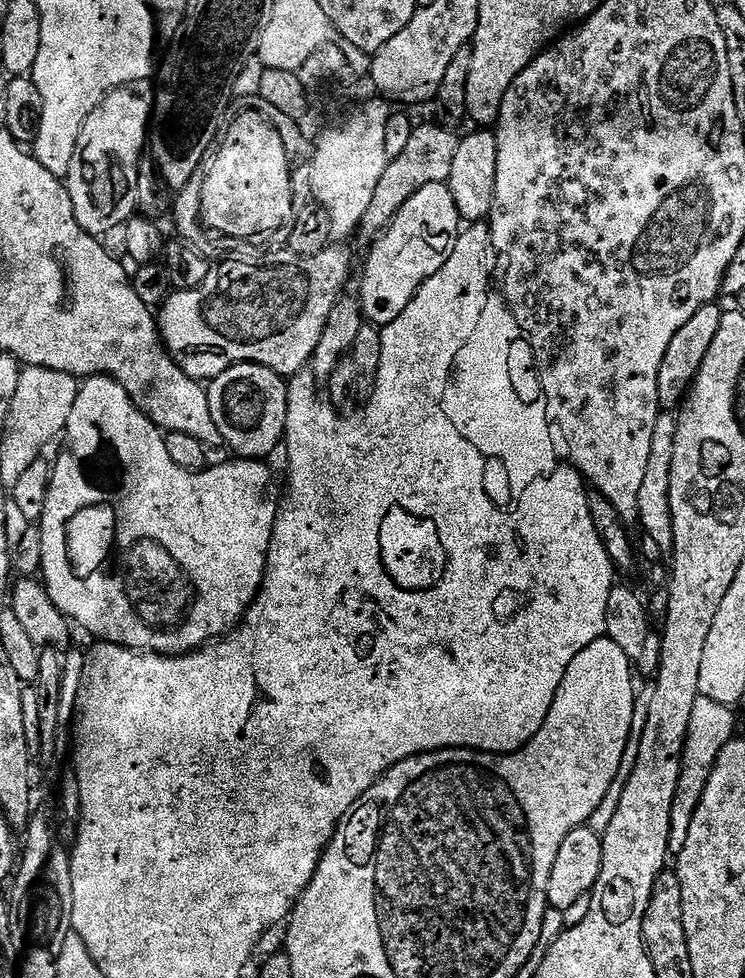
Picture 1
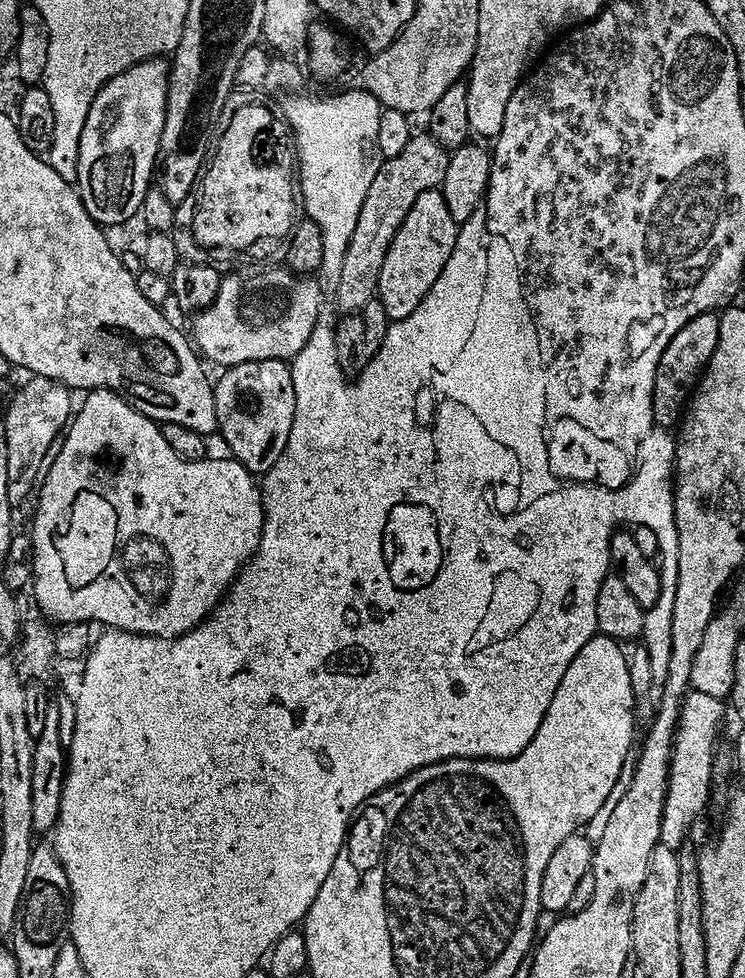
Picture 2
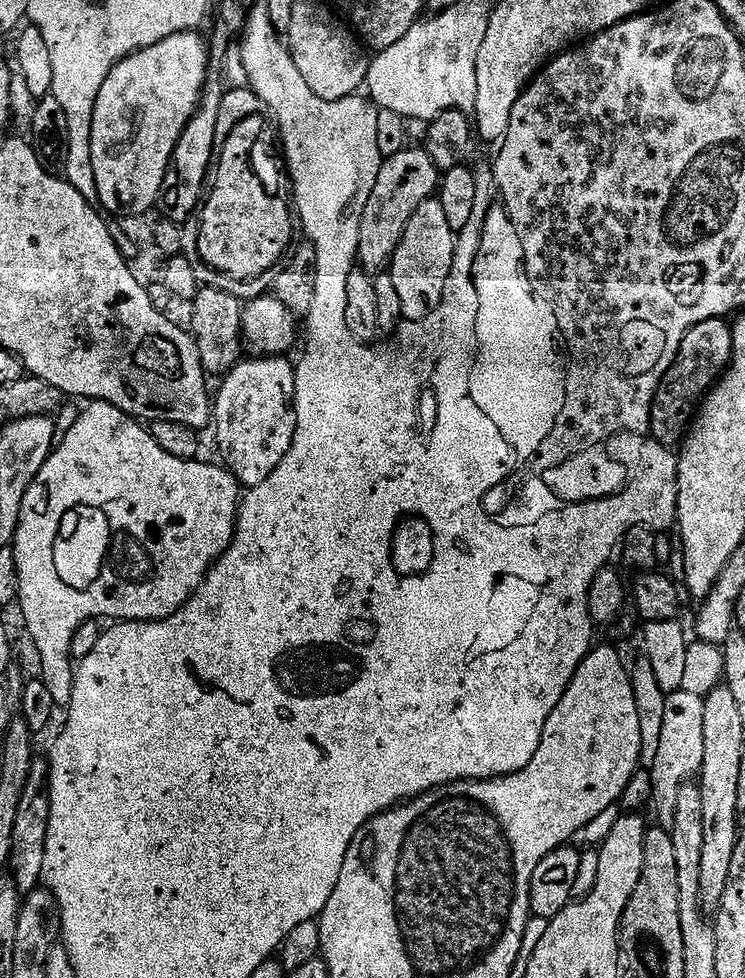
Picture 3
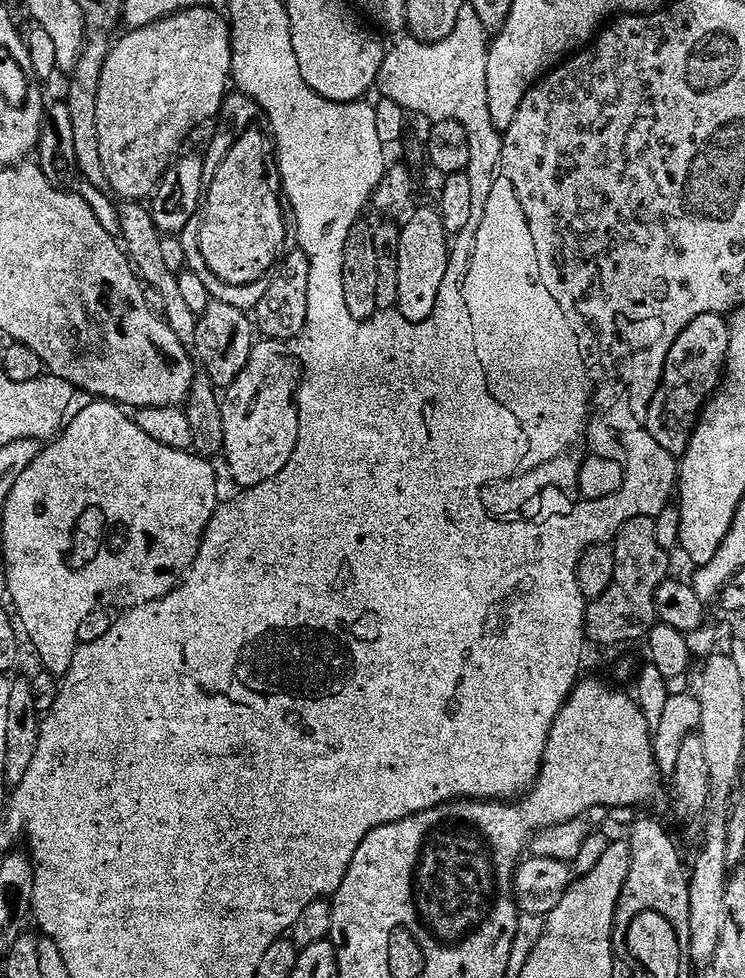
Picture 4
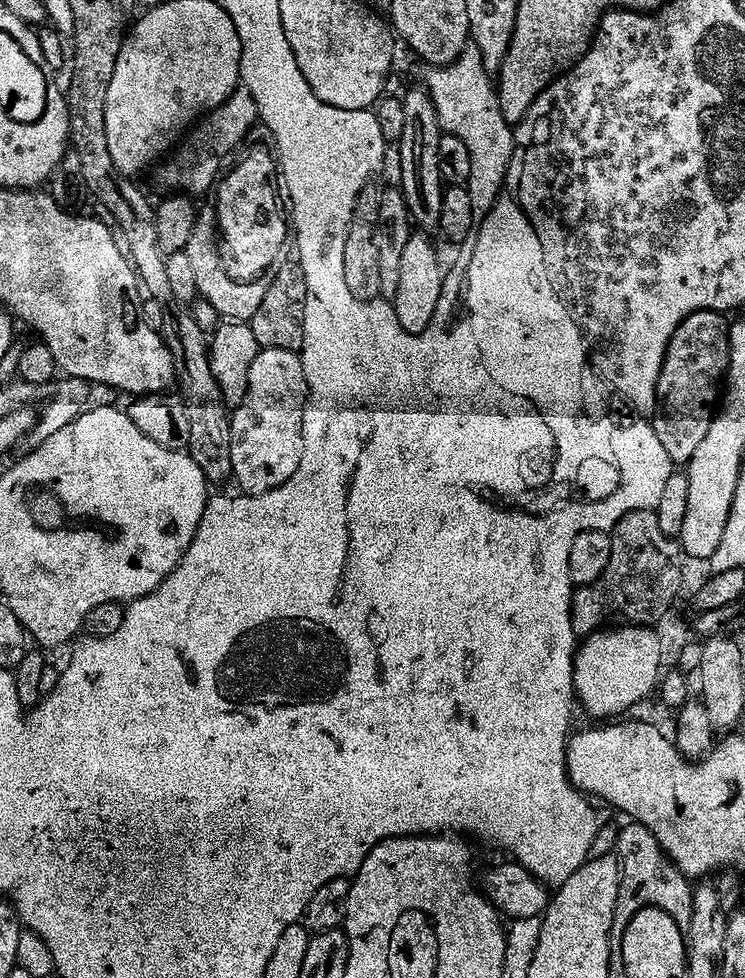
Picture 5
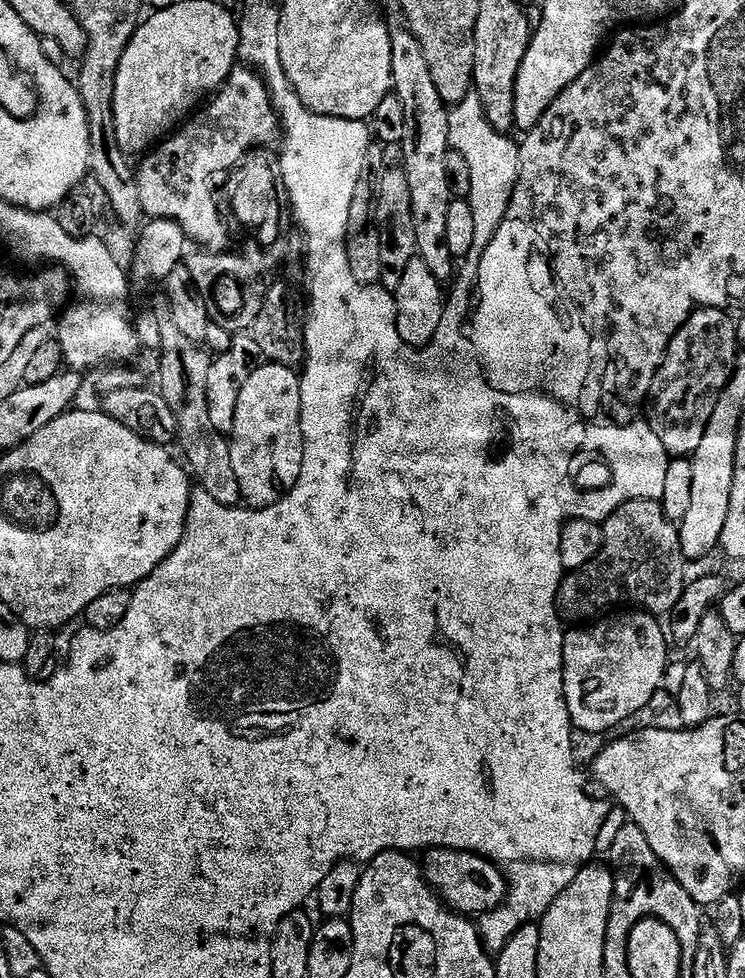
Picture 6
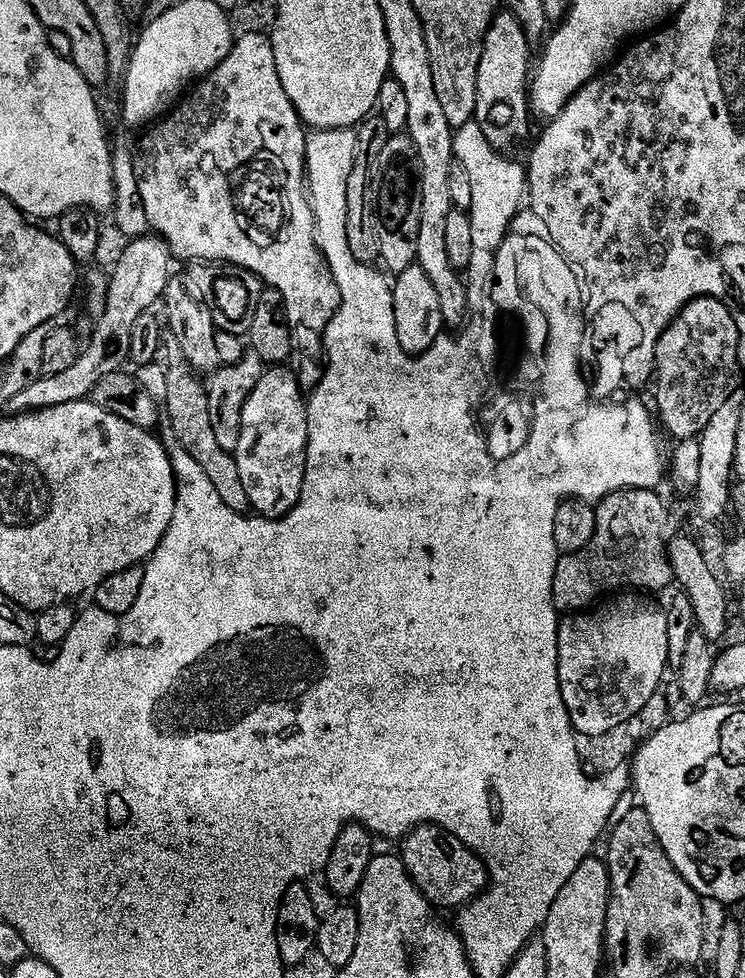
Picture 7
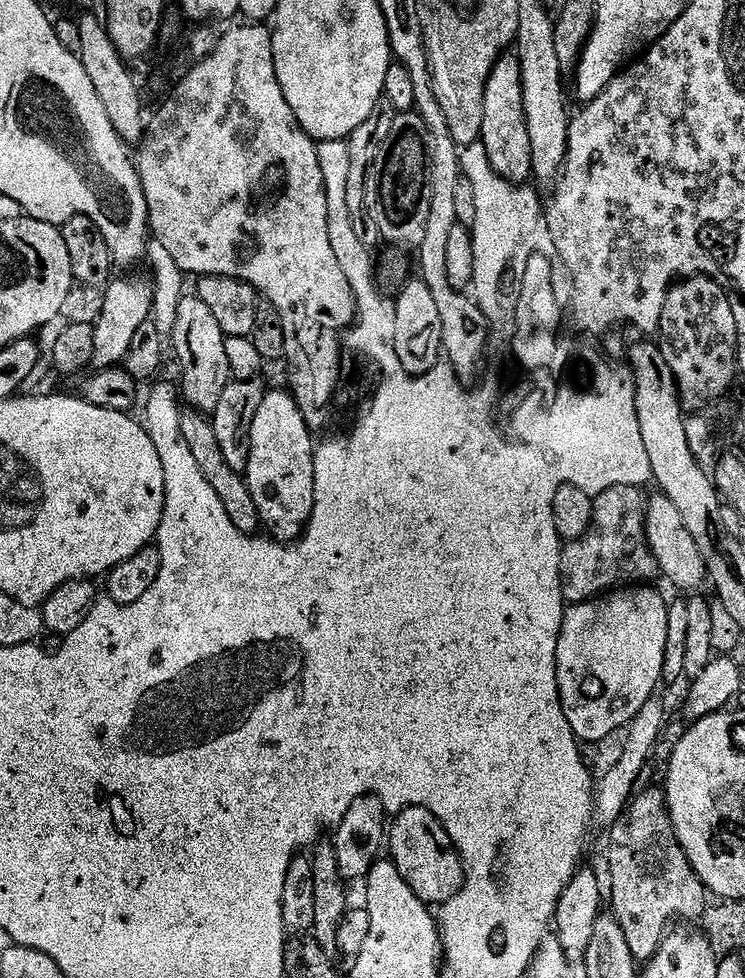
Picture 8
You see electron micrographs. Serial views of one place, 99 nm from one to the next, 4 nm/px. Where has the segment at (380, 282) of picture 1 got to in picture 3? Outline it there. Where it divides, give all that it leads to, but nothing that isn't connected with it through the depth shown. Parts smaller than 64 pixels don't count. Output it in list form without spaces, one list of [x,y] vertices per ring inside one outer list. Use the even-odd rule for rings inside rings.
[[[433,198],[422,202],[418,210],[414,210],[414,218],[404,231],[402,254],[392,256],[390,275],[394,282],[394,290],[402,302],[402,317],[405,321],[425,320],[437,302],[445,299],[444,288],[449,287],[450,274],[457,267],[456,240],[458,233],[450,230],[450,222],[446,218],[446,210],[442,210],[442,202]],[[404,256],[404,266],[398,266]]]

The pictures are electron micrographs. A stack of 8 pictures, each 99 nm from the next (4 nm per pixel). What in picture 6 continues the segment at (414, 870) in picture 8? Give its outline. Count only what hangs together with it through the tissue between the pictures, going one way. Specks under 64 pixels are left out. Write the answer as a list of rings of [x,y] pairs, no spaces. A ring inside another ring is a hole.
[[[430,848],[423,856],[424,876],[453,912],[472,918],[477,914],[493,912],[497,906],[504,903],[508,894],[508,882],[504,879],[503,872],[485,856],[465,852],[463,848]]]

